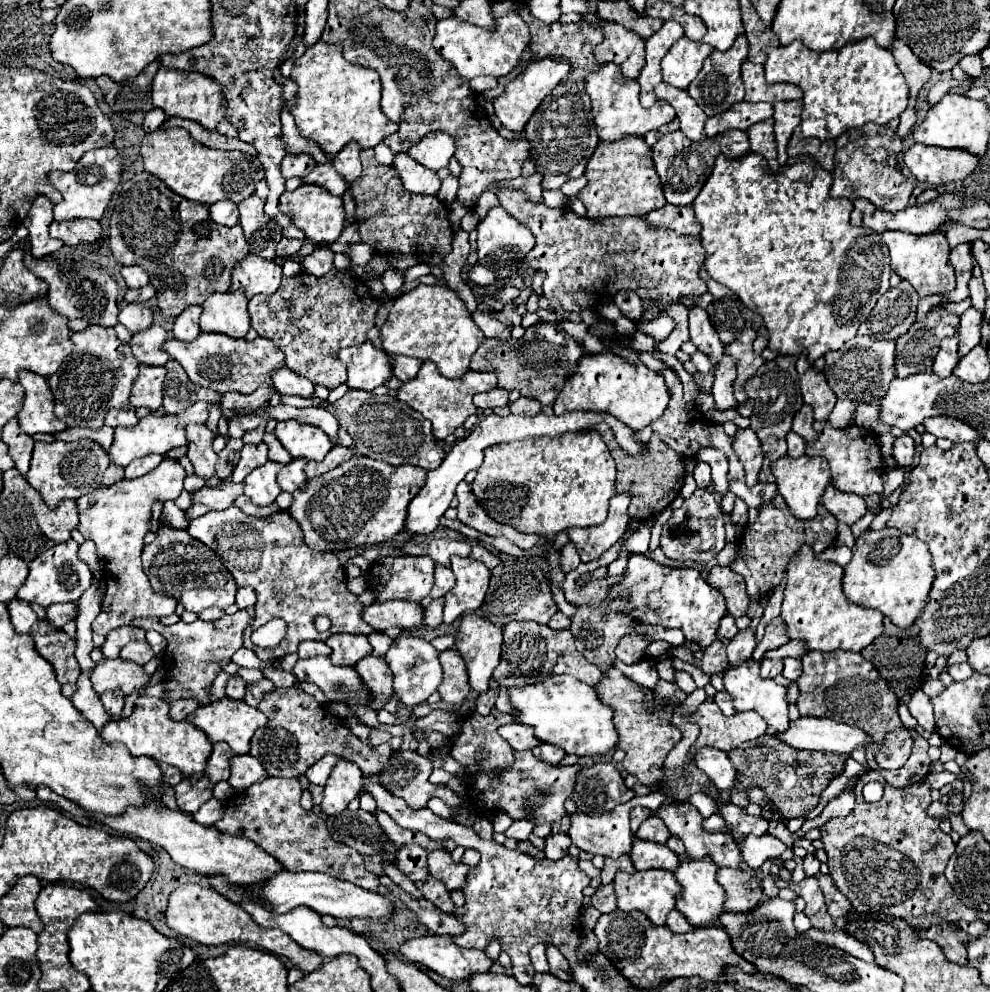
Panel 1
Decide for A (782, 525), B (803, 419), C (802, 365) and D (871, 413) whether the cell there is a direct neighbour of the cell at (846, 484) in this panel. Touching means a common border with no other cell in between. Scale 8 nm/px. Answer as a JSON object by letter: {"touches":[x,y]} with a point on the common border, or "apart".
{"A":"apart","B":{"touches":[815,431]},"C":{"touches":[821,420]},"D":{"touches":[865,429]}}

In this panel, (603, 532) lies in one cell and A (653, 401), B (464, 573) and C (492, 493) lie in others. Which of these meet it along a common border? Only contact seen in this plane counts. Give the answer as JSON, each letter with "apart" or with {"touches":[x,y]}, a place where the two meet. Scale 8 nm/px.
{"A":"apart","B":"apart","C":{"touches":[598,523]}}

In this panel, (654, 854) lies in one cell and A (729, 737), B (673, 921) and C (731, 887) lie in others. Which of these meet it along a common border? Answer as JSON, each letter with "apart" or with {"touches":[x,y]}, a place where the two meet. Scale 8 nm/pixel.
{"A":"apart","B":"apart","C":"apart"}

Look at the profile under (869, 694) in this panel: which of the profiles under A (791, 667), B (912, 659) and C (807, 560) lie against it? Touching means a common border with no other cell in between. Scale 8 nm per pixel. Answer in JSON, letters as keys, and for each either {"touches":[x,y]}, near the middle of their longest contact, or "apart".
{"A":{"touches":[802,670]},"B":{"touches":[881,676]},"C":{"touches":[833,650]}}

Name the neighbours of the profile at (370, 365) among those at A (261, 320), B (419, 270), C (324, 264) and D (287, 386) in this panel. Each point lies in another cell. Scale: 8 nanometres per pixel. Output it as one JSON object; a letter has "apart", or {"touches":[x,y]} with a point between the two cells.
{"A":{"touches":[342,361]},"B":"apart","C":"apart","D":"apart"}

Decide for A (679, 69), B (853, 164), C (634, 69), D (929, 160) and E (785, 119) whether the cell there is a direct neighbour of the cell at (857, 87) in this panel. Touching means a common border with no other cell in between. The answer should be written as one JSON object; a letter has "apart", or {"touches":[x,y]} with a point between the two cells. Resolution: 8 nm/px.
{"A":"apart","B":{"touches":[861,126]},"C":"apart","D":"apart","E":{"touches":[801,112]}}

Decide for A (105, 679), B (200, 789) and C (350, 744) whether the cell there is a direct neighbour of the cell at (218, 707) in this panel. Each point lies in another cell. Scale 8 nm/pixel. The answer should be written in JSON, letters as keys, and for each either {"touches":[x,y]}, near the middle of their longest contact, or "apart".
{"A":"apart","B":"apart","C":{"touches":[257,728]}}

